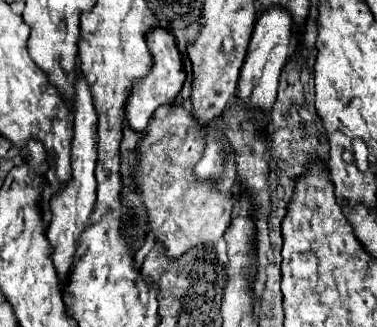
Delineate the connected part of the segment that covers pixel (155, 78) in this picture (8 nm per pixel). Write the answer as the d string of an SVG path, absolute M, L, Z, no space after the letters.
M152 29L148 35L146 35L146 43L148 43L148 49L152 53L152 69L150 73L136 81L130 97L128 97L128 103L126 103L126 121L128 125L142 133L152 117L152 113L162 107L162 105L172 105L176 101L176 95L180 93L182 89L182 83L186 79L186 73L184 73L184 67L182 67L182 57L176 49L176 39L170 31L166 29Z

